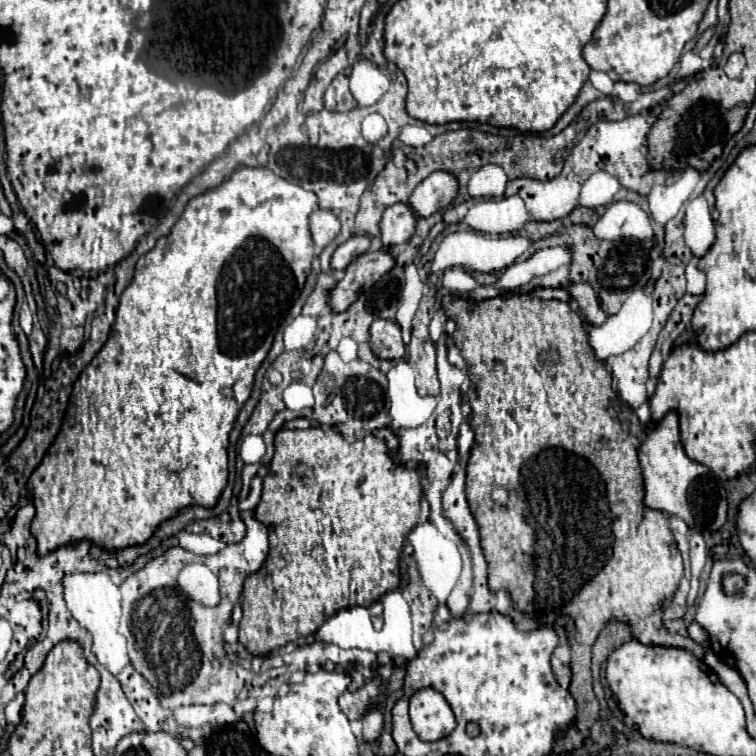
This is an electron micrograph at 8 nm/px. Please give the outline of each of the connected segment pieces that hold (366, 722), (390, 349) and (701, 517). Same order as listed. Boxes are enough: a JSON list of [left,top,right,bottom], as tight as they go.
[[363,709,383,741],[371,319,405,359],[639,411,727,533]]

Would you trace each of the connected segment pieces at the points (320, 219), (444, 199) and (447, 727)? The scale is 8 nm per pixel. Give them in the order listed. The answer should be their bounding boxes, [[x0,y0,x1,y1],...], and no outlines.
[[309,209,341,247],[409,171,459,217],[411,689,455,741]]

